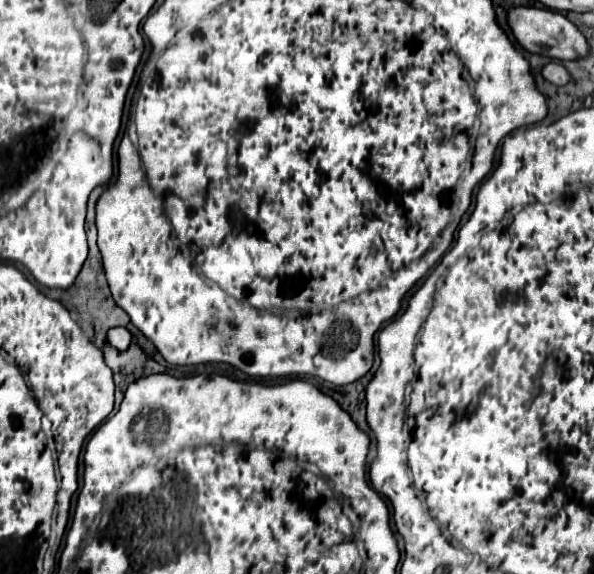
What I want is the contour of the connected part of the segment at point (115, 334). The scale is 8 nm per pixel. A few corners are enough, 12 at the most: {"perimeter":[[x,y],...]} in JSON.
{"perimeter":[[113,327],[109,343],[127,351],[131,333],[125,327]]}

